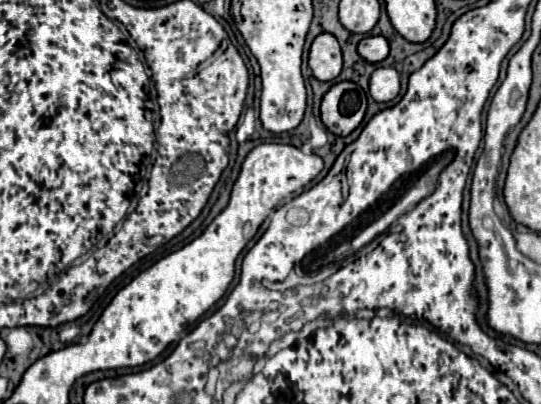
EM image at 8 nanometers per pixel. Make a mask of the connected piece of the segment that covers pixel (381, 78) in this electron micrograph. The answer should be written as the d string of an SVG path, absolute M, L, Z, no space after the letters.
M379 66L369 80L369 92L377 102L389 102L399 94L399 74L393 66Z

